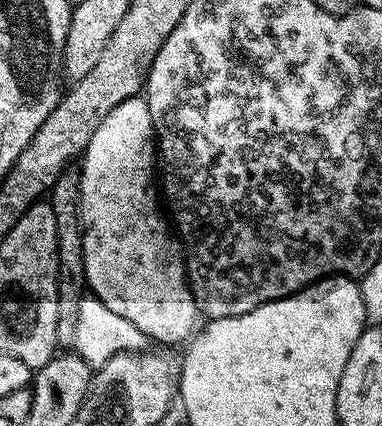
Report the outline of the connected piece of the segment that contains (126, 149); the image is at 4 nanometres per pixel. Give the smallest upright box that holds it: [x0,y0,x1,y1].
[80,97,199,346]

